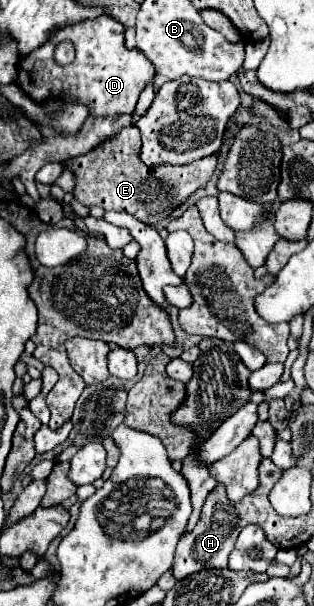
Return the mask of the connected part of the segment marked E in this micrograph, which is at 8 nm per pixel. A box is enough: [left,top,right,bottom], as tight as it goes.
[65,127,217,225]

